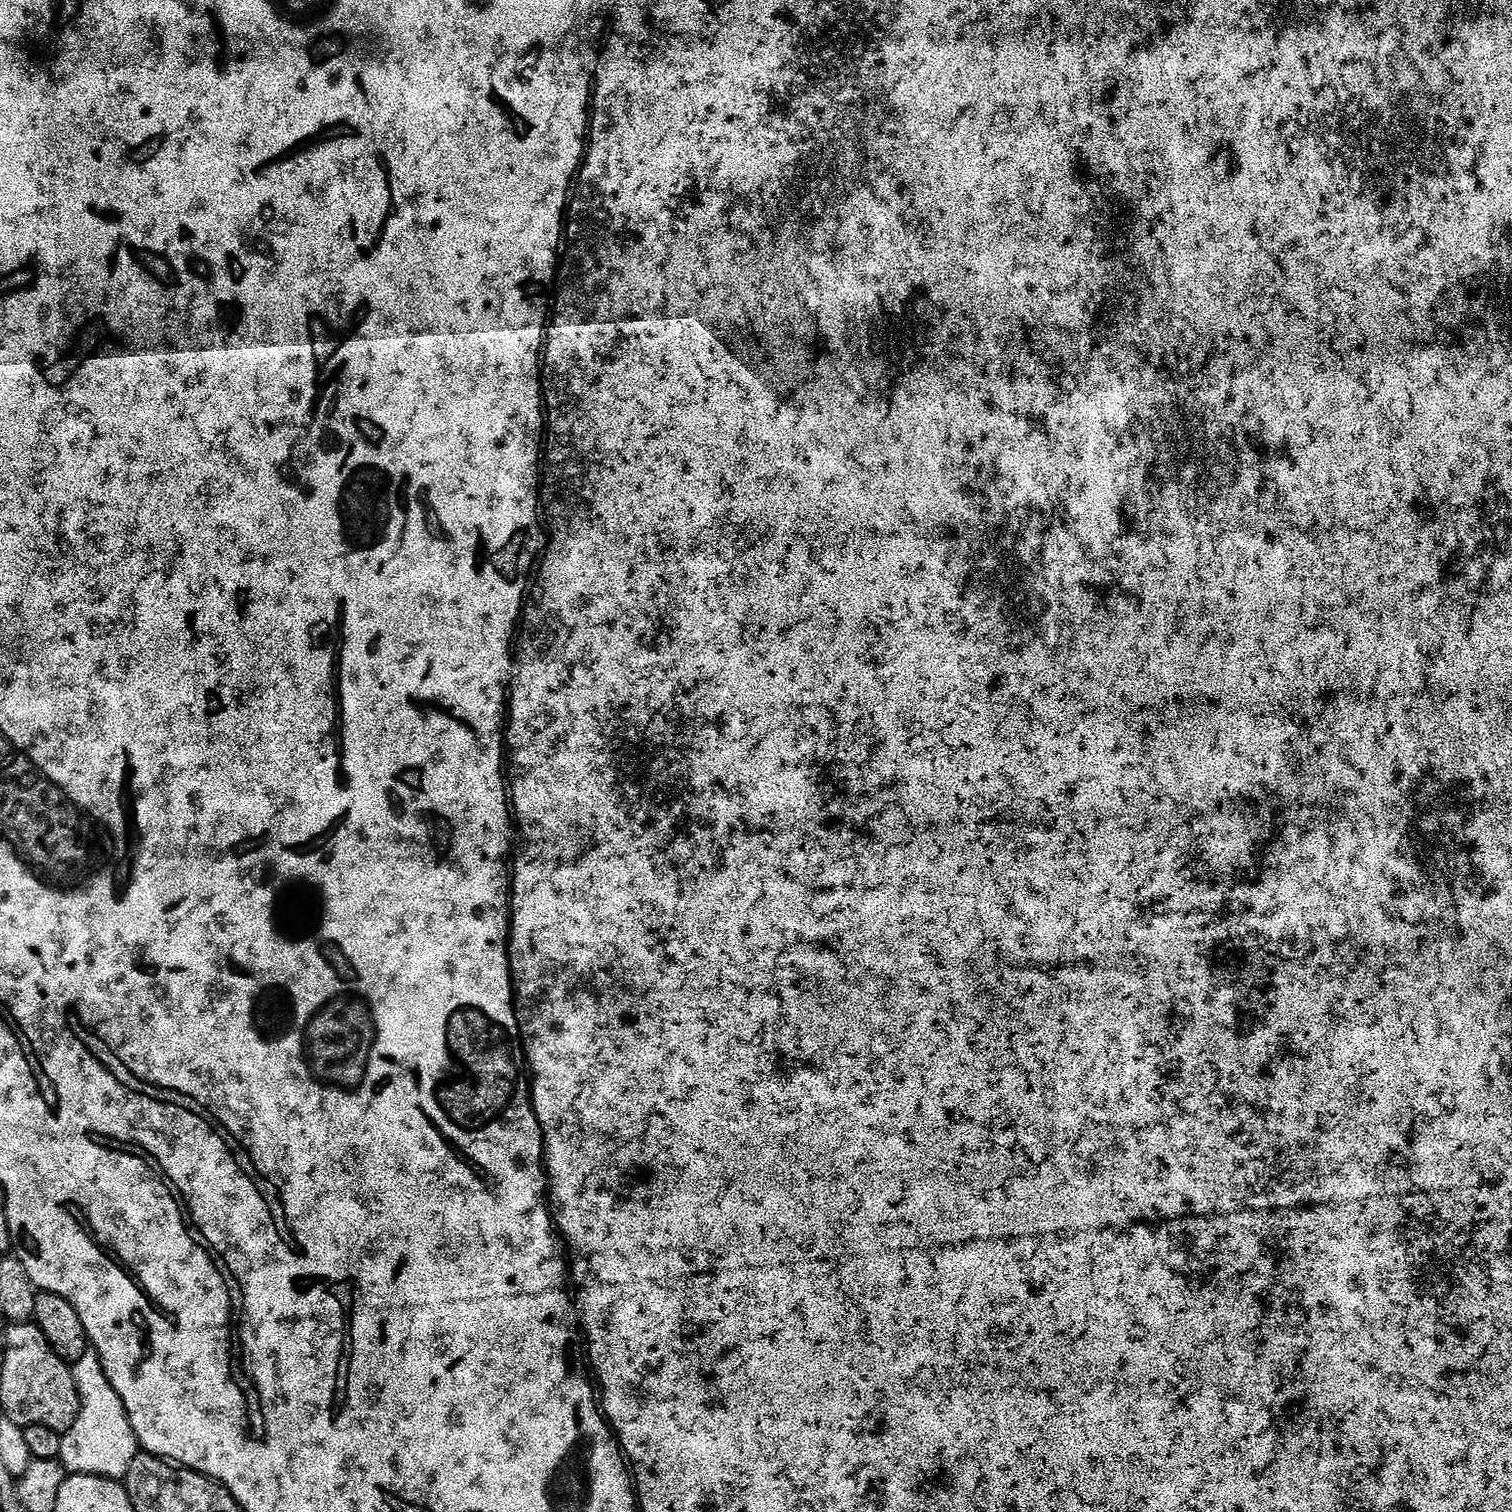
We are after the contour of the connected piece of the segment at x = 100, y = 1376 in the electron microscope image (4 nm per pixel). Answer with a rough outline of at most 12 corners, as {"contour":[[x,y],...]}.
{"contour":[[89,1350],[71,1365],[80,1413],[59,1461],[123,1481],[138,1455],[126,1406]]}

